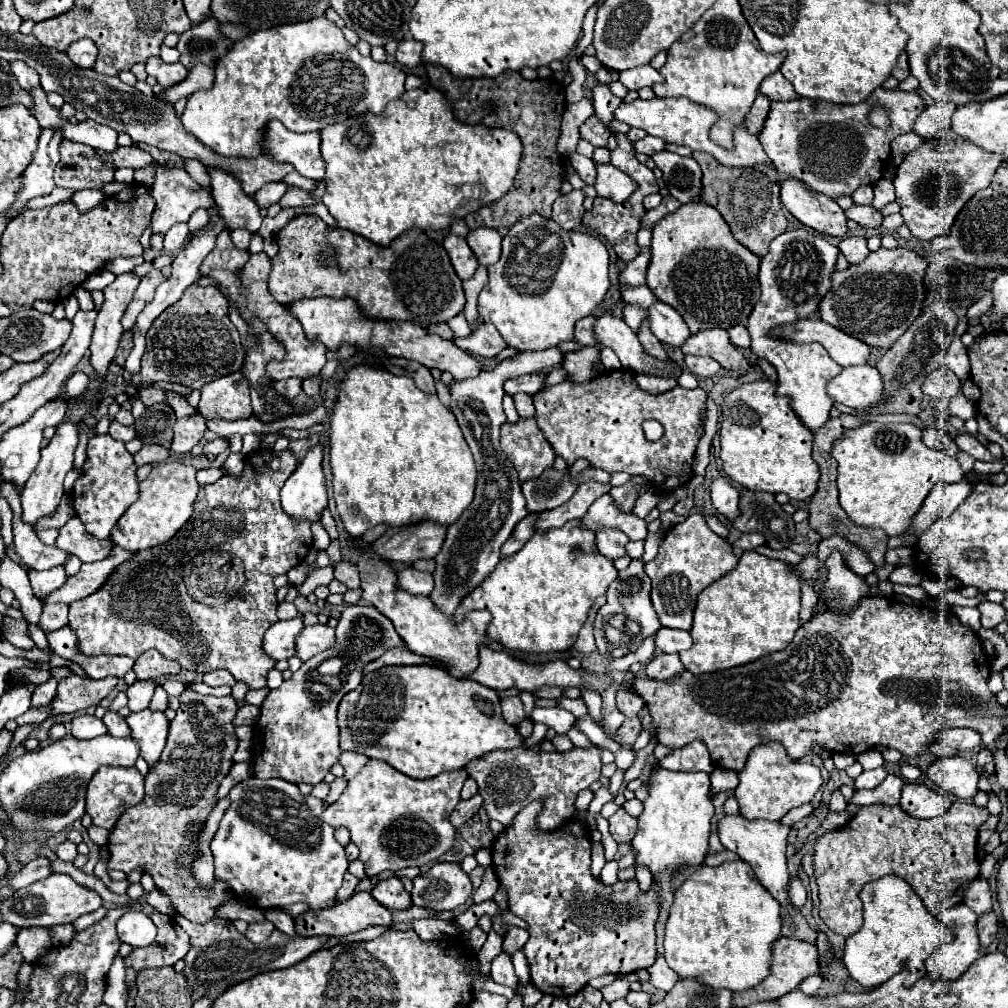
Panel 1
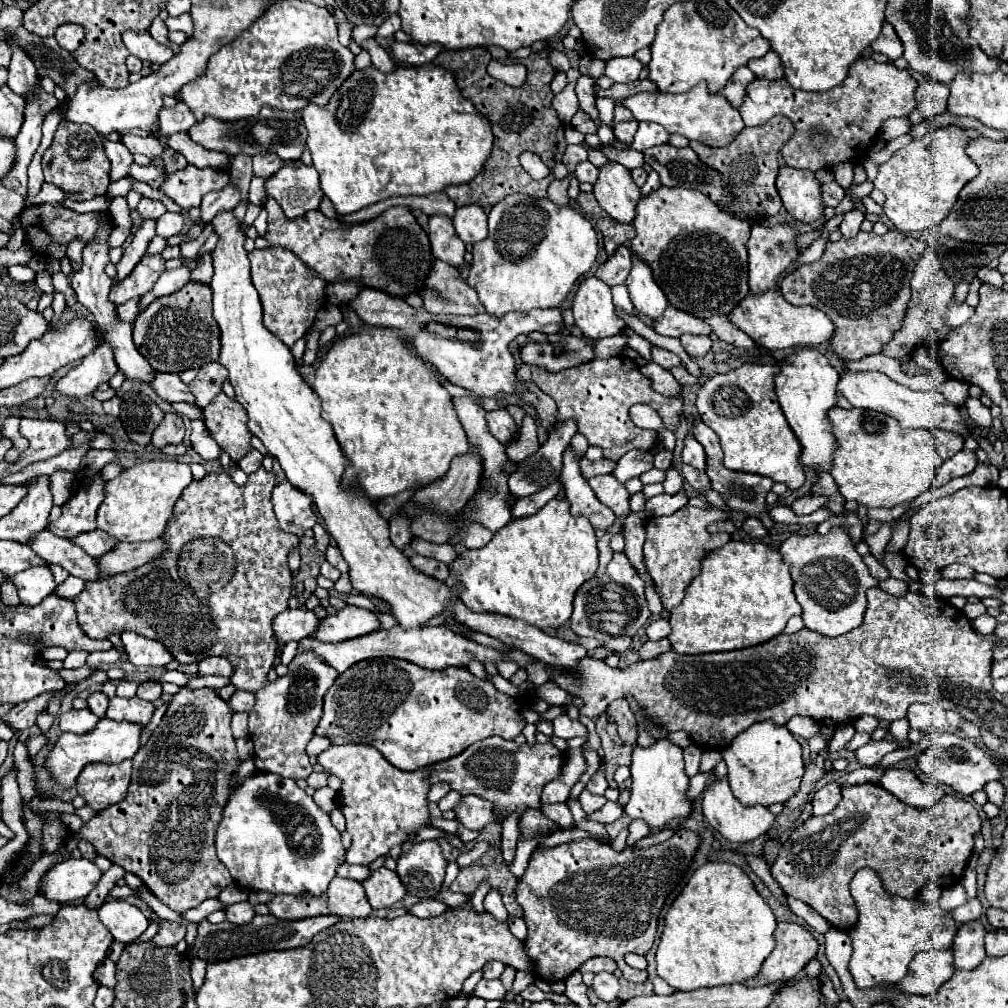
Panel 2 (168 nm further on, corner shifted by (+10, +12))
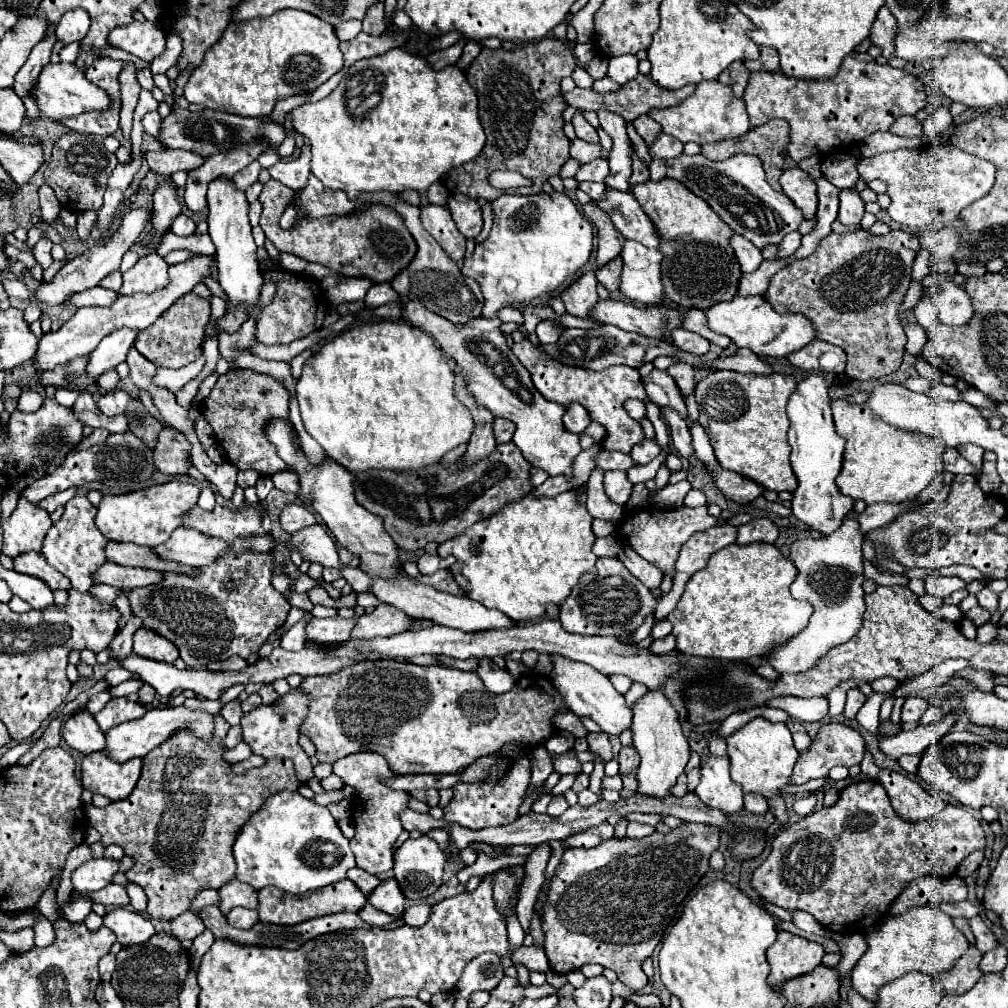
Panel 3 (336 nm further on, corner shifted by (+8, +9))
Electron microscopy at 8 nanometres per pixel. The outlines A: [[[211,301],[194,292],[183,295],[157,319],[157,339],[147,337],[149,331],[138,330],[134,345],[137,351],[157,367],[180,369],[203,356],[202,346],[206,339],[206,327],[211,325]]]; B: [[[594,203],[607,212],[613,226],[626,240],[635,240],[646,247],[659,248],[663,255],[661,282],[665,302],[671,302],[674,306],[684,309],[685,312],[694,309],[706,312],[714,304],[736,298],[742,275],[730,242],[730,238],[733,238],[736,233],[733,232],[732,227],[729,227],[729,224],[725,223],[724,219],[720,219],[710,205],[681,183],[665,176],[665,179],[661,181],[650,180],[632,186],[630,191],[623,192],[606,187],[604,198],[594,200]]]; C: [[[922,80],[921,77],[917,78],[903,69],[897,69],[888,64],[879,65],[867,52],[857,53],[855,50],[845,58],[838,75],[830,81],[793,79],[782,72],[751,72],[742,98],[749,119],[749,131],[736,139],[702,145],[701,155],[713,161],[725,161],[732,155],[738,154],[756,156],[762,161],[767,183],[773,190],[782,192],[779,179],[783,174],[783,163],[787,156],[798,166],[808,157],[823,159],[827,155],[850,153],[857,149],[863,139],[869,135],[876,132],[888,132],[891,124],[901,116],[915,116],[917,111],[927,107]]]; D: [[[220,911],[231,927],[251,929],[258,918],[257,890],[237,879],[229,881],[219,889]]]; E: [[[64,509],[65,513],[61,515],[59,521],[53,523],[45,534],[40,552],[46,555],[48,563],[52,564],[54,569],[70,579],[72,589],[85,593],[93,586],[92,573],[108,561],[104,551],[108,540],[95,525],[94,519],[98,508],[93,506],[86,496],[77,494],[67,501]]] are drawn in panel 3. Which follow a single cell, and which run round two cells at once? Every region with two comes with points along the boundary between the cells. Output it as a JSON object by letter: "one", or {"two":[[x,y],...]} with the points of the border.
{"A":"one","B":{"two":[[630,190],[652,223],[659,240],[658,247]]},"C":{"two":[[750,128],[775,117],[783,118],[789,125],[788,155]]},"D":{"two":[[256,910],[243,905],[237,905],[233,906],[226,915]]},"E":"one"}

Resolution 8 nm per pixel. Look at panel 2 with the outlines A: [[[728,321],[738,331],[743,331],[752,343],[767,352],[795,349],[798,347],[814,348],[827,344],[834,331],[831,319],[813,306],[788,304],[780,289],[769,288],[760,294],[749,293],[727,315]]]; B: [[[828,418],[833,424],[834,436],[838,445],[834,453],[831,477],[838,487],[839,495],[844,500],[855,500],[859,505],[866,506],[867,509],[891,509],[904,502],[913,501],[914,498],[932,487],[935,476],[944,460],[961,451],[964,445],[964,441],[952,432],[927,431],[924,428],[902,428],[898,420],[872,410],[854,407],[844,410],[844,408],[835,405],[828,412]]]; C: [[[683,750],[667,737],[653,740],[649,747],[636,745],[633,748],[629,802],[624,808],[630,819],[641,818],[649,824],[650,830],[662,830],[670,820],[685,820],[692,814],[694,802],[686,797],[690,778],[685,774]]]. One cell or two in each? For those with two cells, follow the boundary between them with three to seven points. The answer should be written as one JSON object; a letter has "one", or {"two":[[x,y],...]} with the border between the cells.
{"A":"one","B":{"two":[[932,431],[935,449],[943,461]]},"C":"one"}

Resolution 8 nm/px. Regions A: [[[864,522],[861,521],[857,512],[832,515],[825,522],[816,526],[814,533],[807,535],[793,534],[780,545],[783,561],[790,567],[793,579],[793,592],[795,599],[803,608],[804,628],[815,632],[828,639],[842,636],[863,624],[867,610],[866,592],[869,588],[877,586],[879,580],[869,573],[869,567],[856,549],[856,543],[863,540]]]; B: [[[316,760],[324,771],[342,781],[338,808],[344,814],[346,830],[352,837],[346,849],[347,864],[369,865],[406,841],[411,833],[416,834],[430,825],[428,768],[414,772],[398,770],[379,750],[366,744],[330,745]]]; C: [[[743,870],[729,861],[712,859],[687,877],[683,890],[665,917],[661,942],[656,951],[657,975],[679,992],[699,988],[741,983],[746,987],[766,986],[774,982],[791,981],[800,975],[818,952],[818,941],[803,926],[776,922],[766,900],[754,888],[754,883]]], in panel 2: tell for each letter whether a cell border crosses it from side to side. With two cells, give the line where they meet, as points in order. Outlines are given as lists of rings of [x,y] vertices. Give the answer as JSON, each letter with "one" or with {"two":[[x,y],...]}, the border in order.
{"A":{"two":[[815,532],[823,534],[833,526],[841,524],[855,543]]},"B":"one","C":{"two":[[778,923],[773,933],[775,945],[764,958],[759,970],[744,983]]}}

